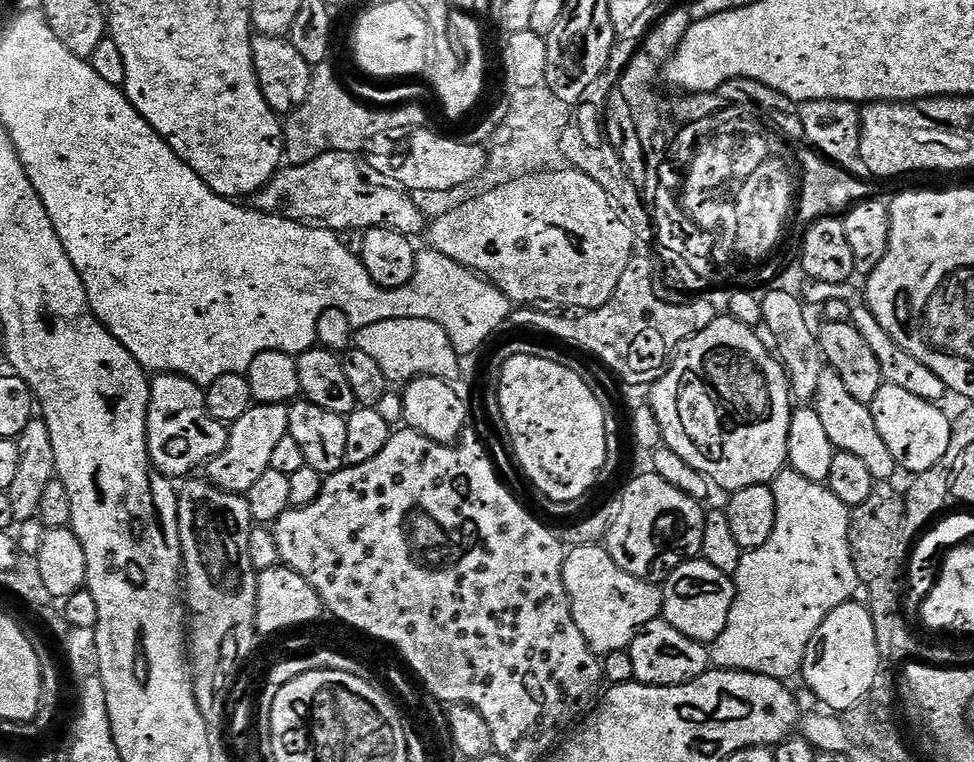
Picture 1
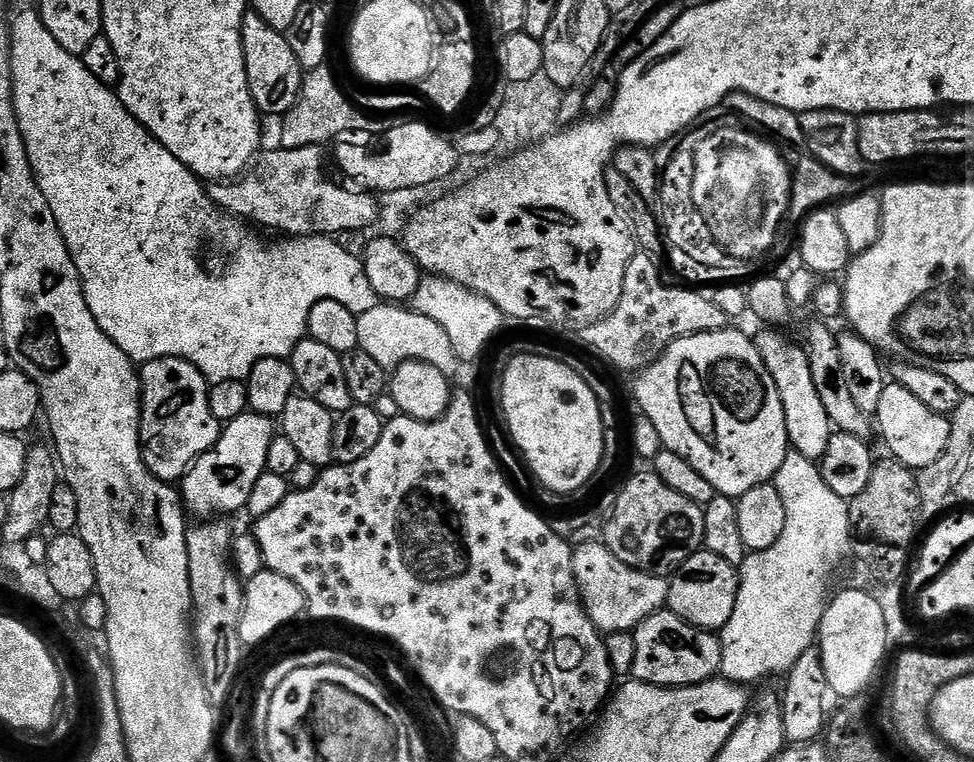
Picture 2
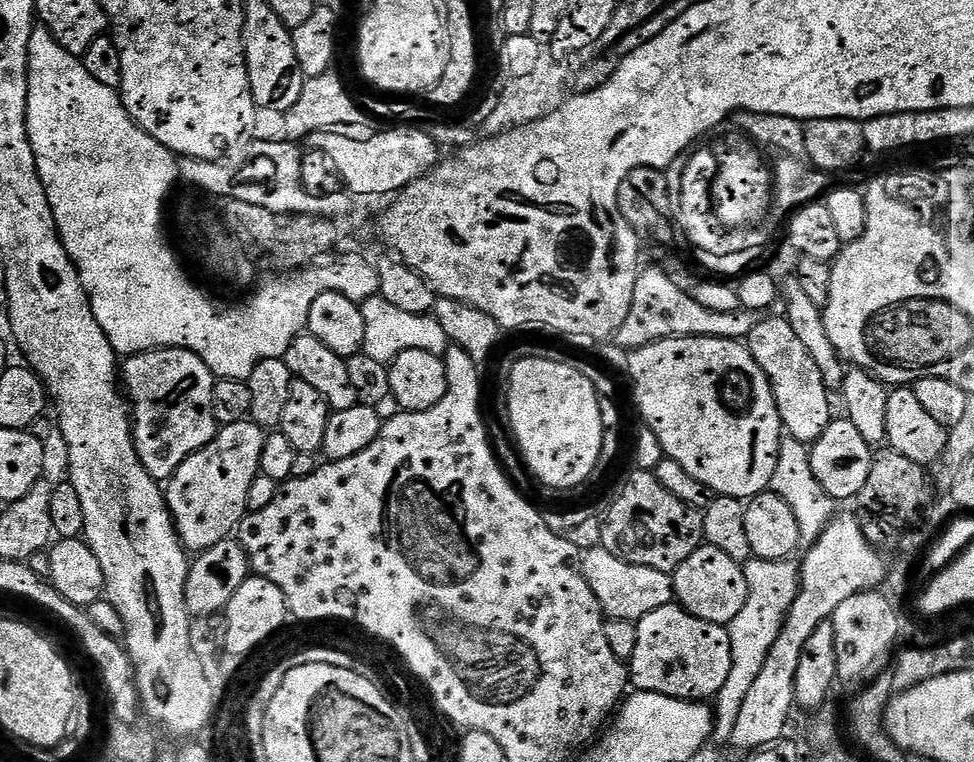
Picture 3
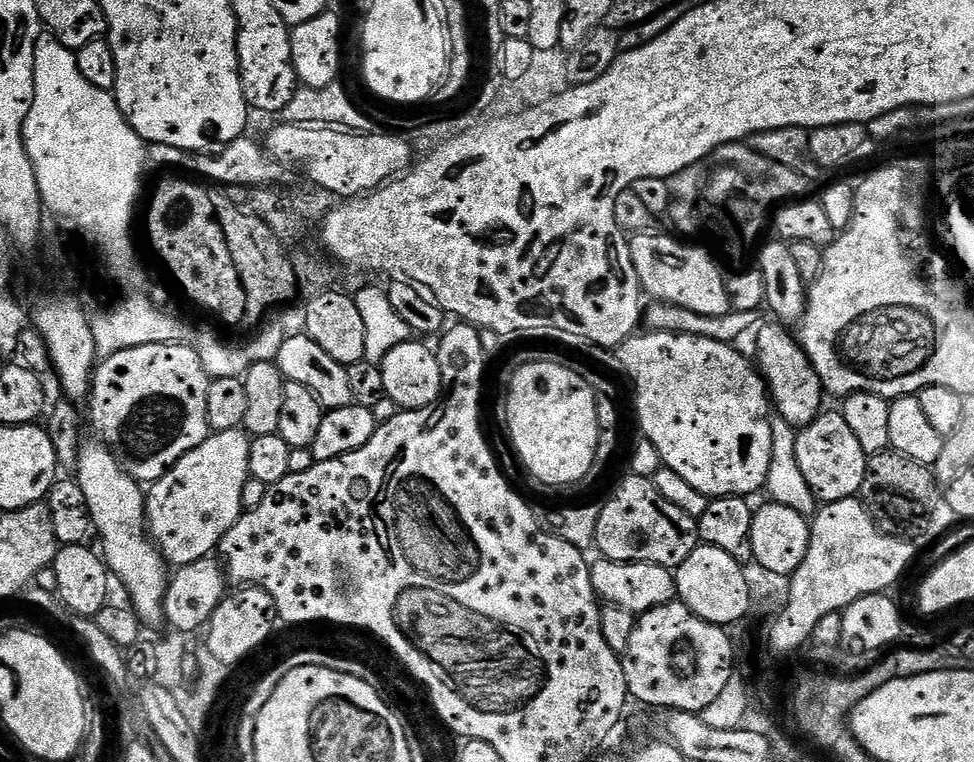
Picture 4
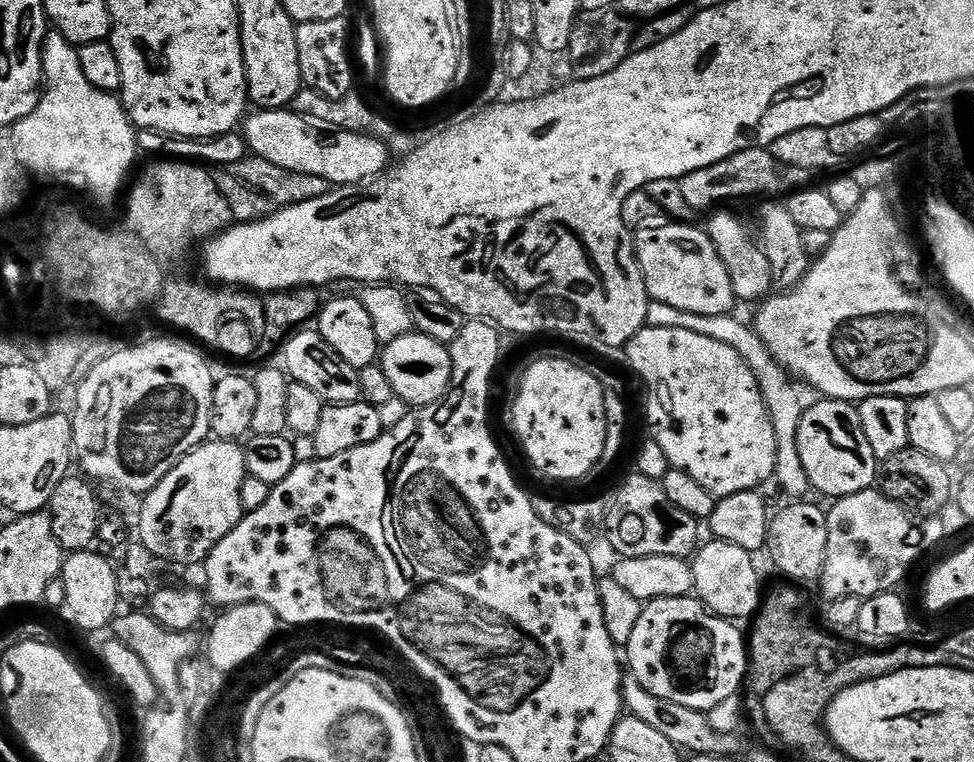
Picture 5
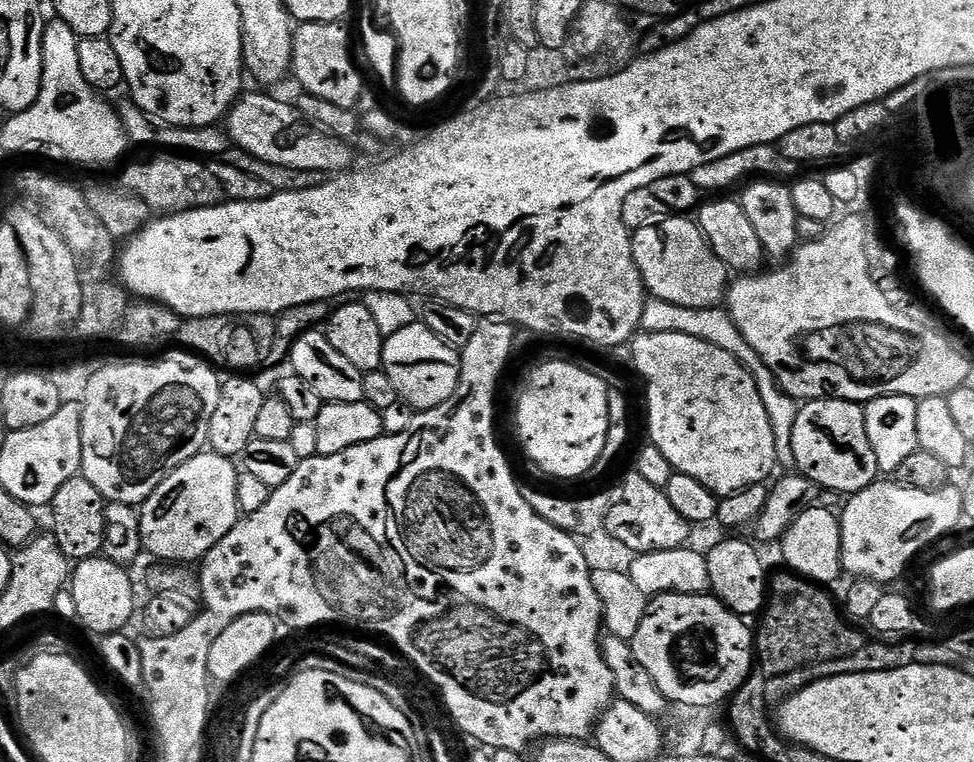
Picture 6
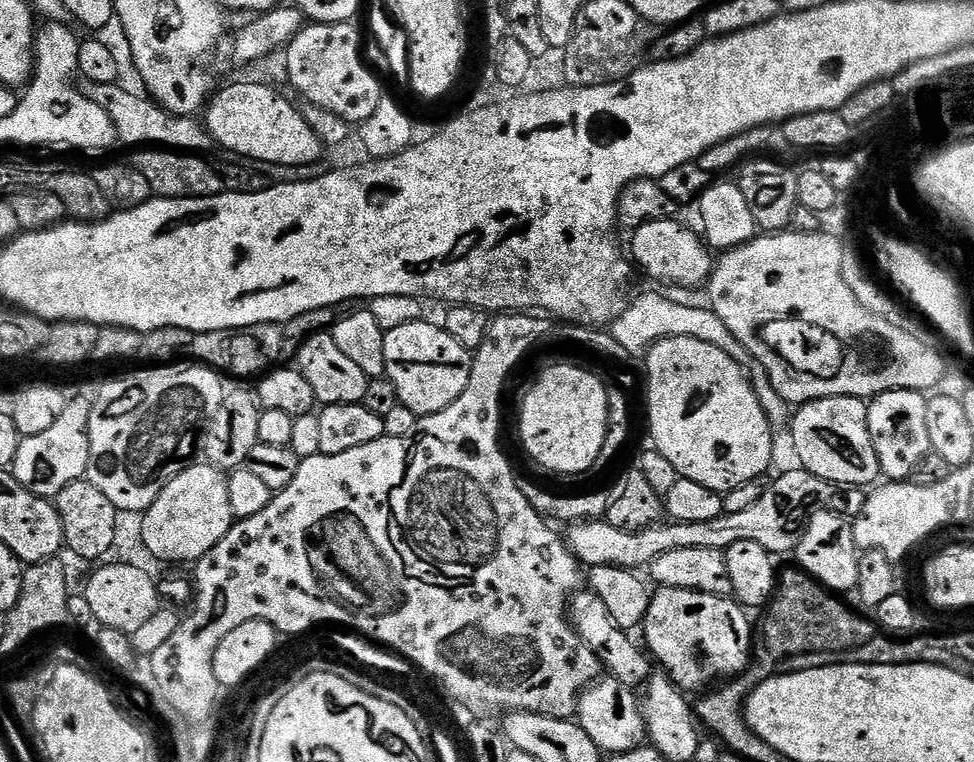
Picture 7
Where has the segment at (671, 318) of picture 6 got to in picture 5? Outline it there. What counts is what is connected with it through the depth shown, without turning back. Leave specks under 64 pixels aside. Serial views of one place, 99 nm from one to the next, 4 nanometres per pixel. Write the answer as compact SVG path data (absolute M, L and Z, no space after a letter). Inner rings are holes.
M652 300L648 306L648 322L650 328L677 328L678 330L691 330L694 334L706 334L718 342L726 342L750 366L754 378L760 384L760 393L764 395L764 404L768 408L768 417L774 426L776 435L776 470L775 483L780 483L780 488L788 498L804 498L810 492L810 485L806 478L806 470L802 466L802 458L798 458L798 426L804 413L805 401L800 401L800 392L795 388L793 377L785 372L784 368L772 357L766 342L756 333L751 323L743 324L736 314L727 316L707 316L706 314L690 314L686 310L674 310L674 306L666 306L666 302Z

